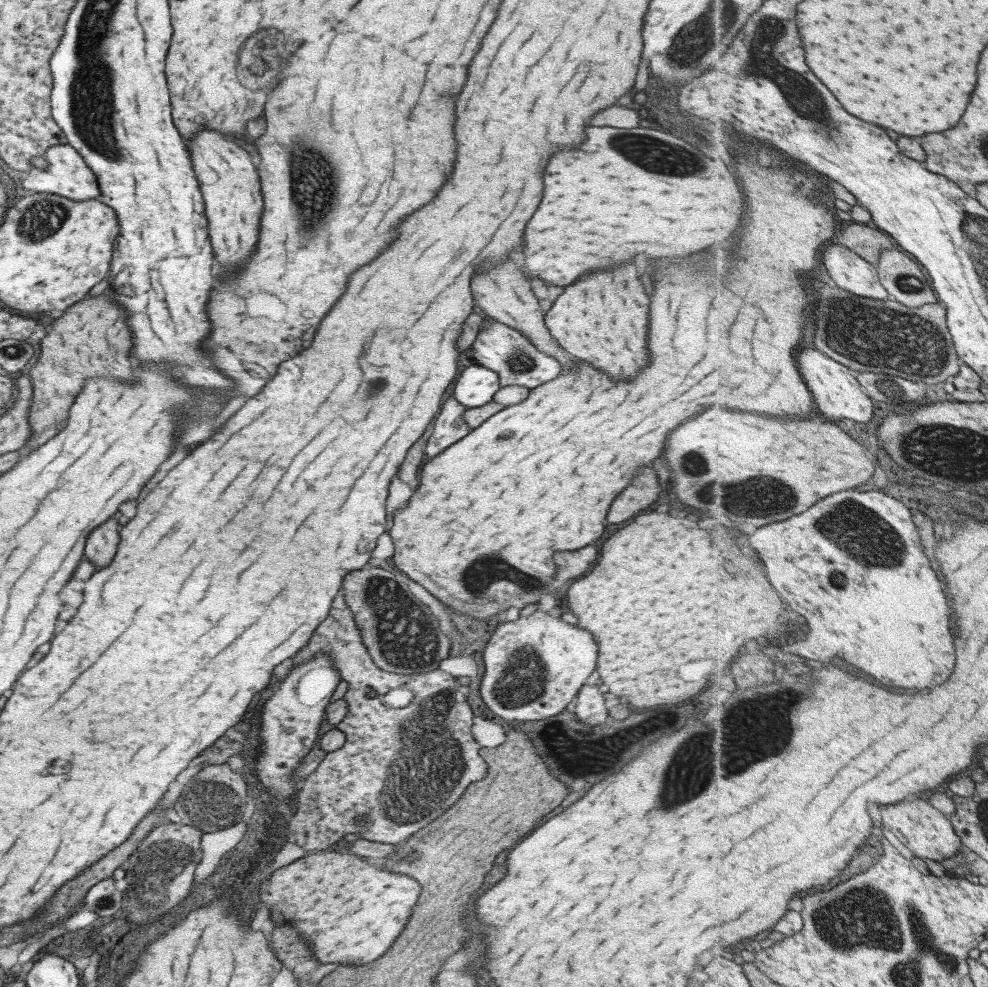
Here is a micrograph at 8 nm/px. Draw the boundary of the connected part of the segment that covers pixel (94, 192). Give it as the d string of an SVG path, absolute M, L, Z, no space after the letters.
M54 144L44 152L46 162L45 168L31 167L23 173L22 187L29 193L44 192L45 194L56 194L77 203L98 198L98 184L96 176L77 154L77 151L65 144Z

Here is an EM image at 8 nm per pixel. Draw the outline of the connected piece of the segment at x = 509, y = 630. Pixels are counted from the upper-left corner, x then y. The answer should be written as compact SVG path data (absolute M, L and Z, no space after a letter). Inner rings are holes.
M535 612L531 614L529 624L525 624L519 616L513 622L497 626L483 650L482 659L483 676L479 682L478 695L484 706L505 721L533 722L559 714L573 700L589 674L595 670L597 646L585 630L565 626L565 622L559 618L549 618ZM517 634L527 634L527 640L521 646L517 646Z

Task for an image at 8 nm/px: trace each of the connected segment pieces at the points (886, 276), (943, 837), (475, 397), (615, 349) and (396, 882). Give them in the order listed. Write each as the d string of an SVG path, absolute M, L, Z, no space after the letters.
M901 246L883 250L876 266L891 299L909 308L941 302L929 271Z
M916 796L899 803L884 805L881 816L885 827L921 859L930 858L941 863L960 853L959 850L964 845L962 838L956 833L950 817L935 808L929 800L922 800Z
M473 364L456 377L452 395L465 408L477 408L491 401L499 389L496 372Z
M627 262L607 272L587 274L571 286L565 286L544 312L543 320L548 333L570 355L592 364L593 368L615 380L627 380L649 362L645 348L647 306L649 300L635 276L635 266L633 262Z
M327 851L303 855L271 872L257 900L269 910L271 924L273 920L285 920L301 932L301 938L321 965L359 966L379 958L391 946L405 926L417 894L419 886L415 880L391 874L379 862L347 851Z

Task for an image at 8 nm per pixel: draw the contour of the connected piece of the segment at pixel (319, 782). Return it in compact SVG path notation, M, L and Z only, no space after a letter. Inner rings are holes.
M344 596L333 598L327 617L309 637L305 648L309 652L307 660L318 652L324 652L338 671L341 681L347 683L347 691L342 696L346 700L347 712L337 724L345 740L341 748L328 752L302 782L296 794L296 810L287 820L285 828L288 842L301 846L305 851L327 848L345 834L360 834L360 838L383 844L405 842L421 826L445 812L461 796L465 786L485 776L486 764L478 753L480 746L470 733L473 715L466 697L456 690L454 678L439 669L423 674L398 675L377 668L362 643L353 613L347 609ZM395 689L413 694L413 700L402 708L388 707L383 702L383 696ZM358 816L364 816L363 824L355 824Z

